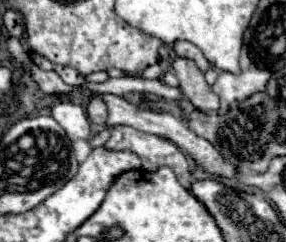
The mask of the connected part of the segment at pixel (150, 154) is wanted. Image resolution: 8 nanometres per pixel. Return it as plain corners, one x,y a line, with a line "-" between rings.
113,126
111,138
105,144
111,150
131,150
143,160
143,168
153,172
159,166
169,166
177,180
189,188
191,172
185,154
169,140
159,136
149,136
141,130
133,130
131,126

